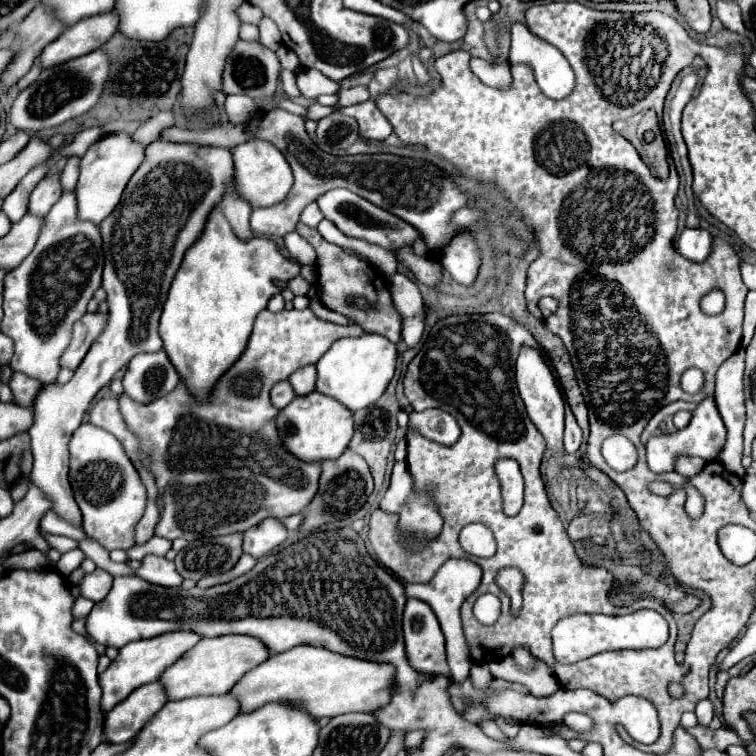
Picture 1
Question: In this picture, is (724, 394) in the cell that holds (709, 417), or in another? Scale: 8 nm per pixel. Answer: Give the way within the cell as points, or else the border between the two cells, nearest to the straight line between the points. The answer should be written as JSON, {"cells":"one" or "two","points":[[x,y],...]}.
{"cells":"two","points":[[714,395],[719,414],[727,429],[725,447],[716,461]]}

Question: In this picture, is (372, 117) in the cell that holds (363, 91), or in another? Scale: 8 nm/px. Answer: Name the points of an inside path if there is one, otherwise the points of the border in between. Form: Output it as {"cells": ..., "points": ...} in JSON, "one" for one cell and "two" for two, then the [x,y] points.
{"cells":"two","points":[[339,111],[341,108],[349,107],[372,99]]}

